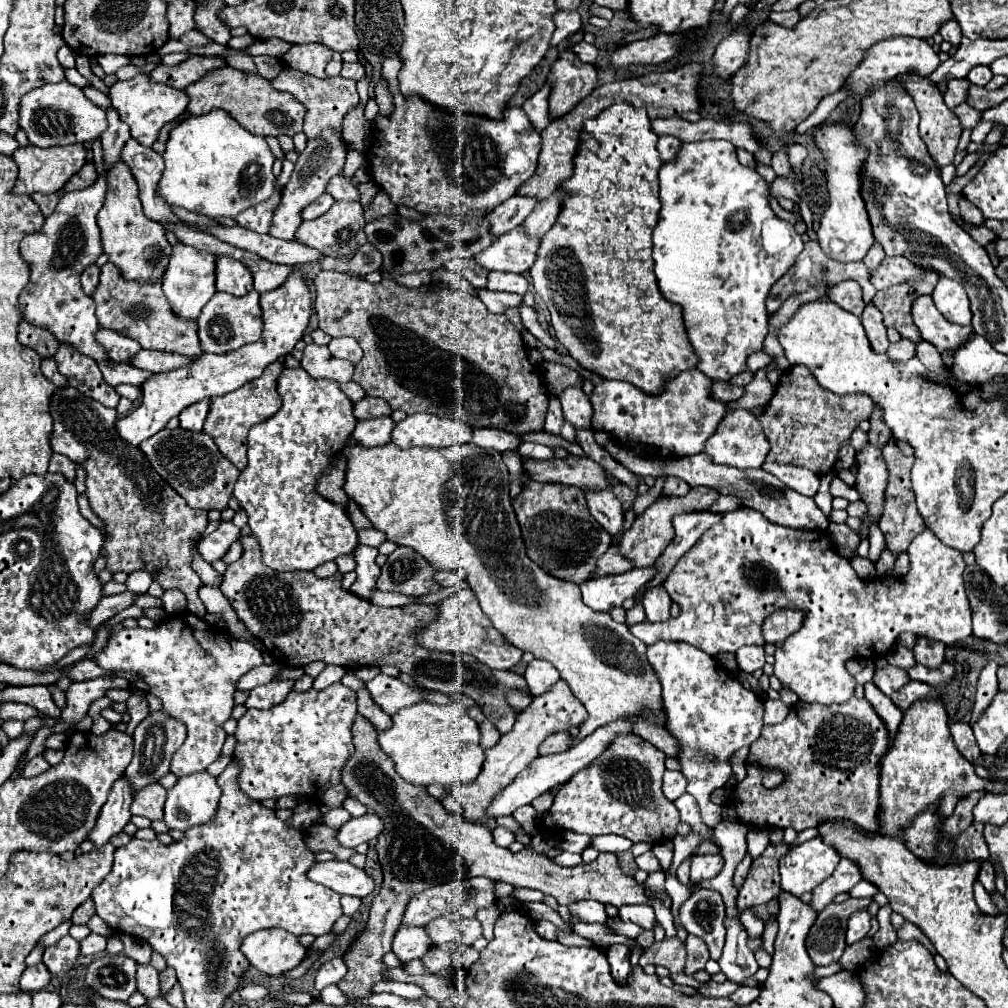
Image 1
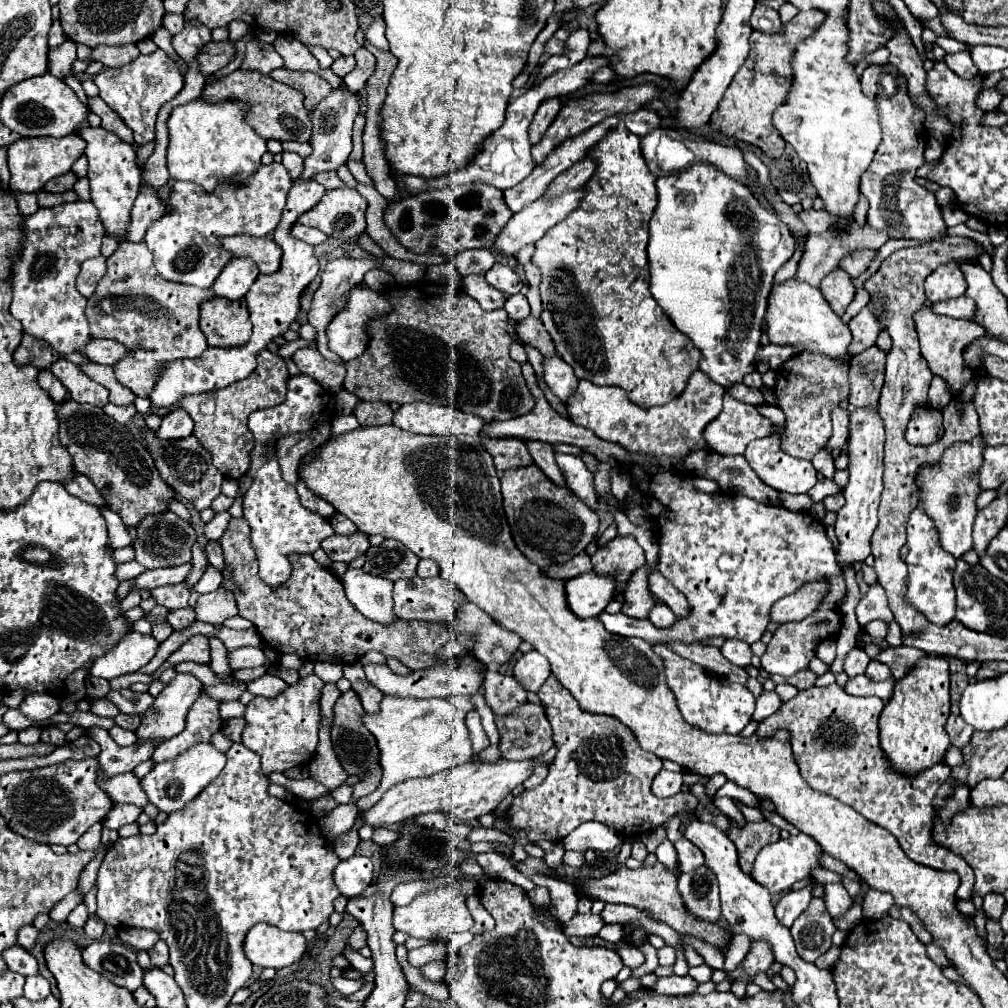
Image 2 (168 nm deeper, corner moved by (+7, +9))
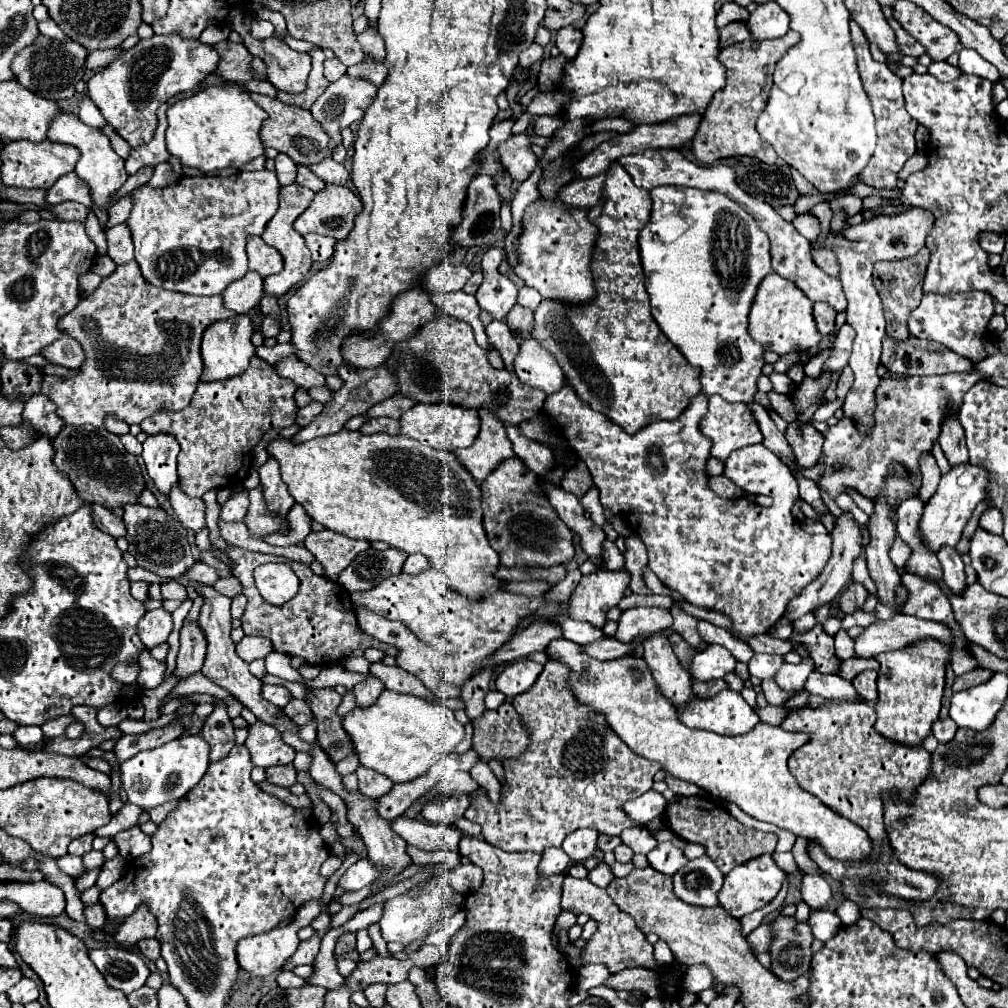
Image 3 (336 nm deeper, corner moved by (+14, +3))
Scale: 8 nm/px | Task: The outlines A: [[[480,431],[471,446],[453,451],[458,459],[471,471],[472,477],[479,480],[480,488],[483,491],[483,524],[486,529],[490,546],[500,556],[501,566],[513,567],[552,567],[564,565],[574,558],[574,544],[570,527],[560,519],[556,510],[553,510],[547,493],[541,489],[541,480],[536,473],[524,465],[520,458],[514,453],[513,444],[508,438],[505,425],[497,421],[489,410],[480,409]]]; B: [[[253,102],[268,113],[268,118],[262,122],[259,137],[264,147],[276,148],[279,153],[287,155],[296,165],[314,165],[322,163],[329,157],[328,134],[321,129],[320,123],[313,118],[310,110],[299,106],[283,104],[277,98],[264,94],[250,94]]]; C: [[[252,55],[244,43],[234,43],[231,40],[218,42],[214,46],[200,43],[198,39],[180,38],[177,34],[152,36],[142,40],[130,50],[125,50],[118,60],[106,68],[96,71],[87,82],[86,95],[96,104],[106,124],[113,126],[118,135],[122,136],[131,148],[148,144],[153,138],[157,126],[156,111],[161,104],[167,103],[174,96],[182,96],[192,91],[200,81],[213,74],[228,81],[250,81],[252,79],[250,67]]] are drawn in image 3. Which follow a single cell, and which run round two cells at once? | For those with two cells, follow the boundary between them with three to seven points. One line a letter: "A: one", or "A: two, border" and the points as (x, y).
A: two, border (515, 457), (509, 457), (479, 482)
B: one
C: two, border (213, 46), (218, 60), (211, 73)

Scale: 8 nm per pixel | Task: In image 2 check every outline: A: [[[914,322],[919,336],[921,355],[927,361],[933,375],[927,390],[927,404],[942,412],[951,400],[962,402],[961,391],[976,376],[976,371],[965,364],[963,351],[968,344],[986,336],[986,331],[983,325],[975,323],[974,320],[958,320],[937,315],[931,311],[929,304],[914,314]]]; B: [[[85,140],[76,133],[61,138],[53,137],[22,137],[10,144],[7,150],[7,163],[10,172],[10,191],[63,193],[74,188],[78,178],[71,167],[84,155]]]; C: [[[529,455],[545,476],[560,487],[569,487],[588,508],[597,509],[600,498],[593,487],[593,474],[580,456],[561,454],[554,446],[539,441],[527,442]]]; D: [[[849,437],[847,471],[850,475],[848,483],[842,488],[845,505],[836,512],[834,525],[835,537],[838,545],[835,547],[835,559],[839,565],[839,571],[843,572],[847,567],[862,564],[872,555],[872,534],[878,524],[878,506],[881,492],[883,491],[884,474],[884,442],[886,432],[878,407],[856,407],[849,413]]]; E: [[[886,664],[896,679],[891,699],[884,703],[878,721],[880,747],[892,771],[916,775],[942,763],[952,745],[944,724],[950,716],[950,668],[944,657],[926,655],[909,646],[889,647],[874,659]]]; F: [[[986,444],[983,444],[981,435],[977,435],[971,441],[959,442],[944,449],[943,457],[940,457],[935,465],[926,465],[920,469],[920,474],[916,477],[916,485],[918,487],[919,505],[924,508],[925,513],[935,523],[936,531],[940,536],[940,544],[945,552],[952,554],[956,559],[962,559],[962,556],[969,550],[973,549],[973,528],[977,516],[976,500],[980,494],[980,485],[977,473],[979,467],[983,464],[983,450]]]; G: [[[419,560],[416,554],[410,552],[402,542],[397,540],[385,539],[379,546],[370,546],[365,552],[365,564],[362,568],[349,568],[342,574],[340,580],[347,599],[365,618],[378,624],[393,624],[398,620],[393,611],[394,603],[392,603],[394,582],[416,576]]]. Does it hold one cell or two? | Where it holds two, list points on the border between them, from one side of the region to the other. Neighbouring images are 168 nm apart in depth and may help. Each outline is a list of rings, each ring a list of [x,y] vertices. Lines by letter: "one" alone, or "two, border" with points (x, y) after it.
A: two, border (933, 375), (938, 375), (946, 383), (952, 399)
B: two, border (70, 171), (48, 181), (41, 188), (42, 190)
C: two, border (554, 450), (553, 457), (566, 486)
D: one
E: two, border (925, 654), (904, 675), (896, 680)
F: one
G: two, border (361, 569), (366, 573), (383, 577), (393, 583)

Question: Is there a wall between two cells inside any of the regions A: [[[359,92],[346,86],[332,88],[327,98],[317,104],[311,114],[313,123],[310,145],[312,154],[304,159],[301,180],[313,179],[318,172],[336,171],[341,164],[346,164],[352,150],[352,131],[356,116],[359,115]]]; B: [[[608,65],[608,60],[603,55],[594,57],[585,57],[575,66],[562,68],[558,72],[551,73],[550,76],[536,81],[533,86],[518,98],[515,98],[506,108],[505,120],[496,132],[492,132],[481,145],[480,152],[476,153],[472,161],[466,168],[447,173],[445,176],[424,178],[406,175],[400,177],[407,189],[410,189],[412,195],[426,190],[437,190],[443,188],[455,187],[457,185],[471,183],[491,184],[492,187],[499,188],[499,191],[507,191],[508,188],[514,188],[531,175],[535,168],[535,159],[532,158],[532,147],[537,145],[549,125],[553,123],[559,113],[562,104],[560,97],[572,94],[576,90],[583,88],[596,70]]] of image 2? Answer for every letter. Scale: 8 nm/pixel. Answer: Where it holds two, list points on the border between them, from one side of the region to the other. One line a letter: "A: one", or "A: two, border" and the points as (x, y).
A: one
B: two, border (559, 97), (552, 96), (545, 99), (534, 112), (527, 129), (529, 145), (531, 147)

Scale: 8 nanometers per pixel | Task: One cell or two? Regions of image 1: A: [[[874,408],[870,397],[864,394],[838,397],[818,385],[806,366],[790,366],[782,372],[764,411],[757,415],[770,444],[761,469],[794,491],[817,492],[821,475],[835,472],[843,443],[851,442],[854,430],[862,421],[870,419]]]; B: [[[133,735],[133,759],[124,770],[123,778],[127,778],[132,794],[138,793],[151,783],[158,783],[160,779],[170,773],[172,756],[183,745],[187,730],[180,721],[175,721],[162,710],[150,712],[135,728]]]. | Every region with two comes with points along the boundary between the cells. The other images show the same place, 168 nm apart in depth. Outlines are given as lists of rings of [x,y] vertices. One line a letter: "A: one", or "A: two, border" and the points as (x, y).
A: two, border (765, 462), (794, 464), (808, 468), (820, 475)
B: one

